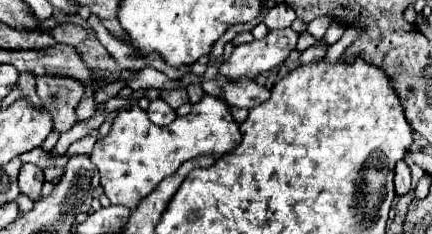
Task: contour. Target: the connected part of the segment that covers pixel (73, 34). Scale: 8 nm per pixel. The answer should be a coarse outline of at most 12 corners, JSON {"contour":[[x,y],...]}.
{"contour":[[77,25],[47,29],[57,43],[71,47],[87,39],[87,31]]}

